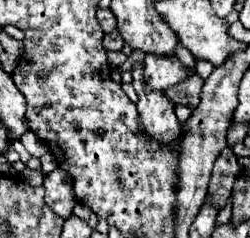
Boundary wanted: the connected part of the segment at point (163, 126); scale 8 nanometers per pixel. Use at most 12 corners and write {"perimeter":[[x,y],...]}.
{"perimeter":[[141,64],[131,84],[139,96],[145,132],[159,142],[177,140],[181,124],[163,90],[145,86]]}

